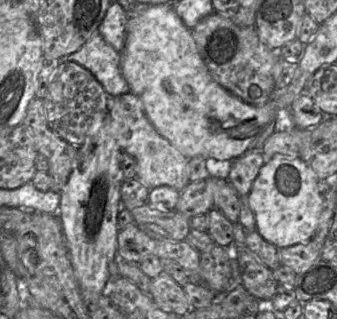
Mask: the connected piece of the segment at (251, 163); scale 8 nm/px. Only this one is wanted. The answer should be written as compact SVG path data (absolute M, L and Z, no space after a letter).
M248 150L231 161L228 181L239 196L248 195L261 167L264 165L262 150Z

